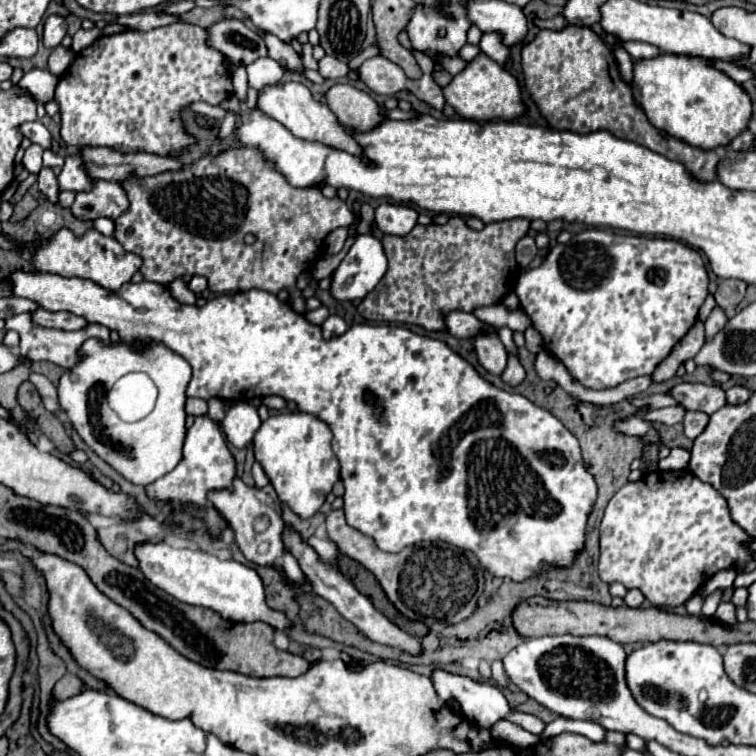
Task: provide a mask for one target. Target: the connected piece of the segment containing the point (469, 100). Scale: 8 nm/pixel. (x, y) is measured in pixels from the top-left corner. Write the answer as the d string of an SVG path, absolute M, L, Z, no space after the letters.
M479 54L475 60L471 60L469 66L459 72L447 88L443 88L443 94L447 104L467 120L515 120L529 112L527 104L523 102L519 80L485 54Z

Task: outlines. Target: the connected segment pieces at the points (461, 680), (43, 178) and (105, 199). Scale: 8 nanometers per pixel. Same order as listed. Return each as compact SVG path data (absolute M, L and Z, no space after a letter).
M435 668L435 670L433 670L431 680L433 680L435 690L437 690L437 694L439 694L439 698L441 698L443 702L457 702L459 708L461 708L461 712L463 712L469 720L473 720L473 724L477 724L477 726L481 726L481 728L491 728L491 726L493 726L495 722L499 722L499 720L509 720L509 722L513 722L513 724L525 728L527 732L539 736L539 734L543 734L543 730L545 730L545 726L547 726L541 718L537 718L537 716L533 716L533 714L527 714L527 712L521 712L521 710L513 710L513 708L509 706L507 698L503 696L503 692L501 692L497 686L489 684L489 682L477 682L477 680L473 680L473 678L469 678L469 676L451 674L451 672L445 672L445 670L441 670L441 668Z
M43 168L39 172L39 194L41 198L49 200L49 202L57 202L59 200L59 182L57 182L57 176L51 168Z
M95 180L93 190L79 192L71 212L79 220L95 220L101 216L119 218L129 210L129 198L125 188L119 182Z

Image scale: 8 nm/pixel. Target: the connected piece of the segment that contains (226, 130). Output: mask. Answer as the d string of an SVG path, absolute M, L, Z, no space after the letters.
M228 111L227 115L222 121L222 124L220 125L220 130L217 138L219 140L223 140L223 138L226 138L231 133L231 130L233 130L235 122L236 116L231 111Z

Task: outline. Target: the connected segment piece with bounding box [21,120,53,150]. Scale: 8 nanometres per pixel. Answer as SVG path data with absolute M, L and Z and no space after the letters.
M35 120L33 124L23 124L21 126L21 132L23 132L23 136L27 136L31 142L43 146L45 150L51 150L53 148L53 138L51 138L49 130L39 120Z

